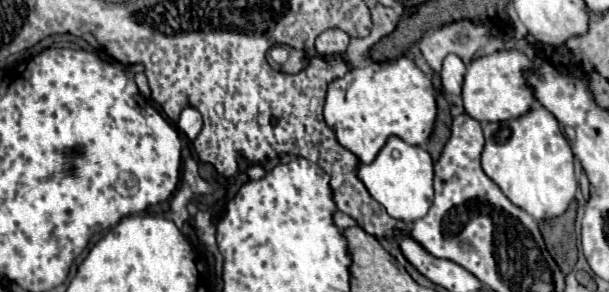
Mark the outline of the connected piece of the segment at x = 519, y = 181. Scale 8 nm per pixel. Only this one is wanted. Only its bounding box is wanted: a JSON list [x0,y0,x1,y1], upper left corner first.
[482,102,578,220]

